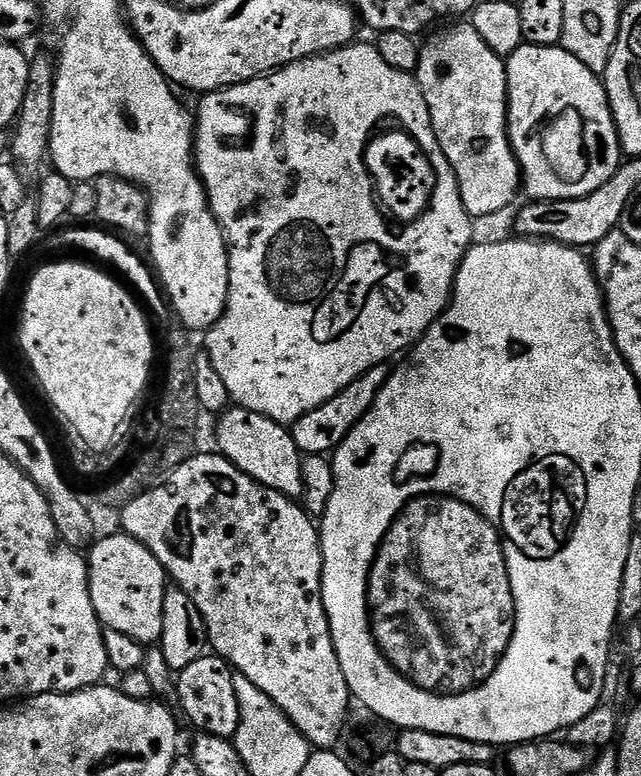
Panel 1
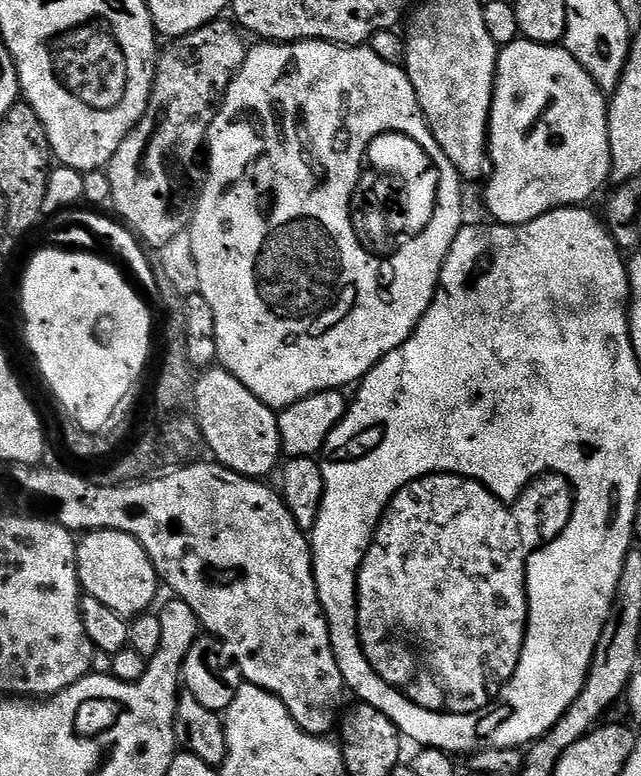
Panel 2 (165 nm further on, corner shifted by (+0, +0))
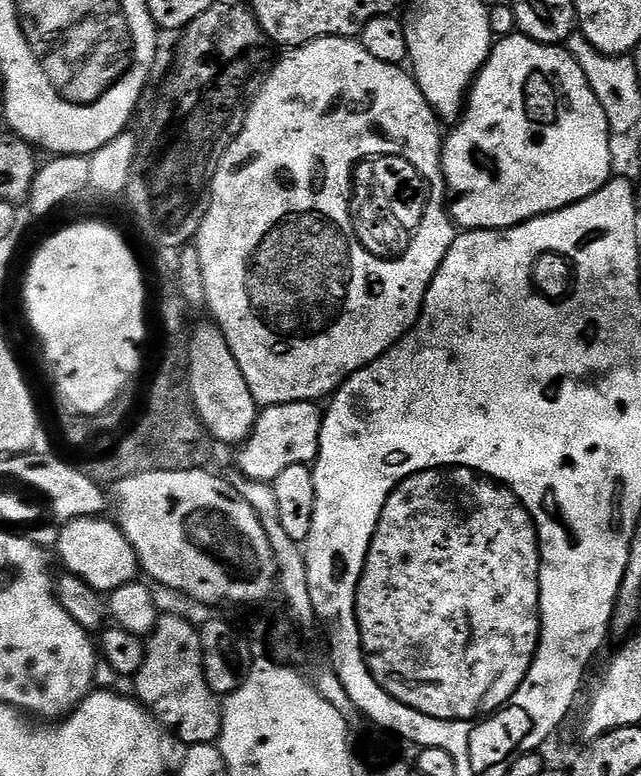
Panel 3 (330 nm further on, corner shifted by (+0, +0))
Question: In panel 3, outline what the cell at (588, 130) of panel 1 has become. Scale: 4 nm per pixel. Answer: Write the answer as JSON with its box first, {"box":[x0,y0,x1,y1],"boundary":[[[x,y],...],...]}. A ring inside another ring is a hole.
{"box":[440,34,614,230],"boundary":[[[513,34],[497,39],[492,45],[492,52],[482,70],[476,75],[476,80],[468,90],[468,99],[461,112],[459,120],[451,125],[452,133],[445,135],[442,140],[440,161],[444,171],[444,187],[447,196],[448,215],[452,217],[453,224],[460,230],[473,228],[513,228],[525,224],[548,212],[557,212],[568,208],[572,204],[590,198],[608,180],[613,179],[612,172],[612,143],[614,137],[608,130],[606,114],[594,94],[590,90],[590,82],[586,82],[586,74],[582,74],[582,66],[568,52],[567,47],[554,44],[539,44],[523,34]]]}

